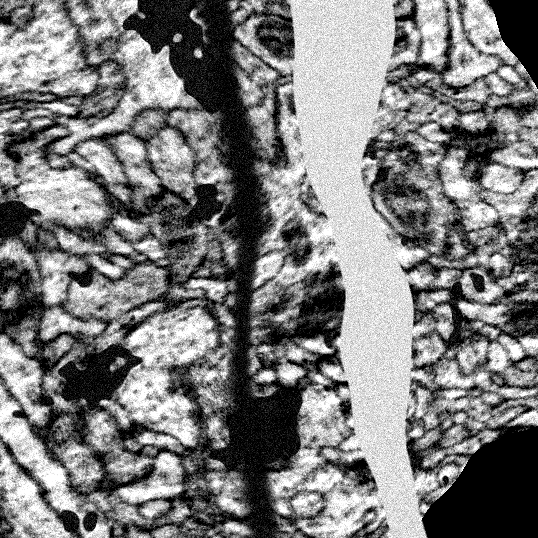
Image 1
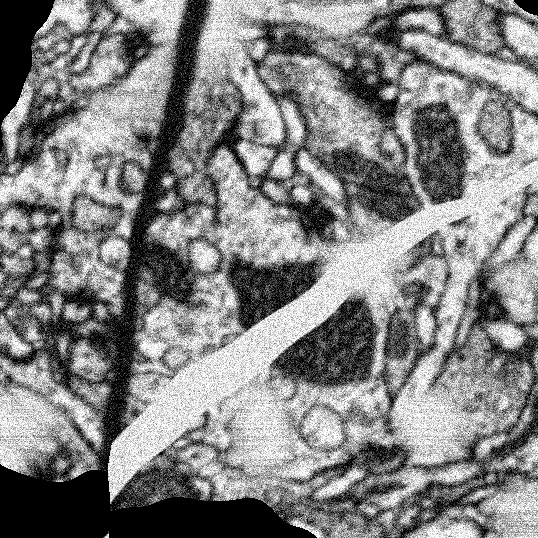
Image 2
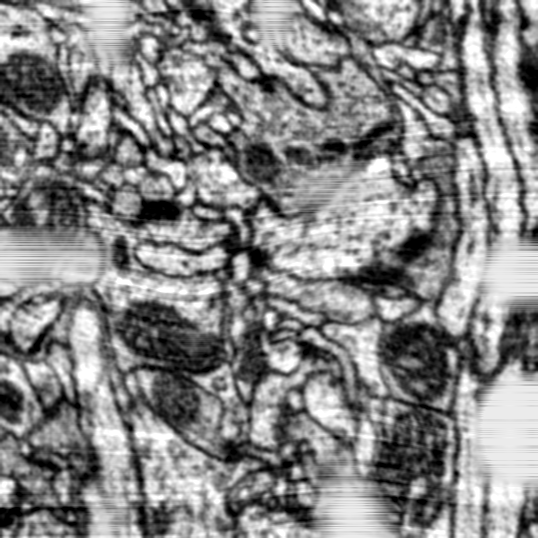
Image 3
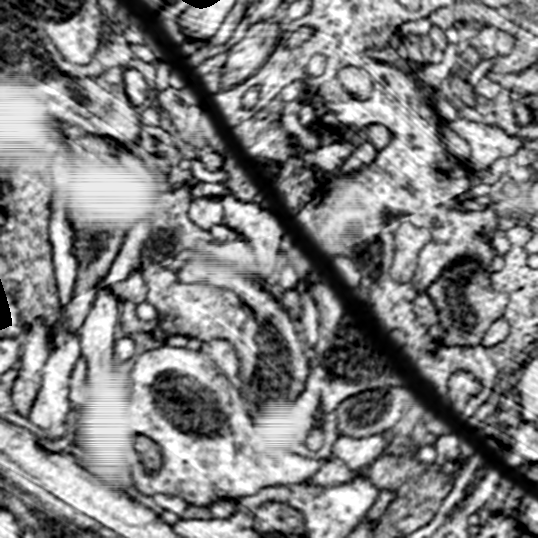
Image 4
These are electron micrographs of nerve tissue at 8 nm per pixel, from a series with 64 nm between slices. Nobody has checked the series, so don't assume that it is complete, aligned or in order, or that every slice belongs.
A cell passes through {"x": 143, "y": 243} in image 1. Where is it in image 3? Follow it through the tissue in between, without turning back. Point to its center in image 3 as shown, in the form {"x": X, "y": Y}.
{"x": 271, "y": 321}

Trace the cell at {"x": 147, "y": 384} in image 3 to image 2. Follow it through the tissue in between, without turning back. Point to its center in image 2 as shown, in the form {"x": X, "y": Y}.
{"x": 402, "y": 340}

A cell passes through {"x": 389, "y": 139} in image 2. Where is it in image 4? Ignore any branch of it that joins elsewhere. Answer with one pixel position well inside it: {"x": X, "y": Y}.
{"x": 223, "y": 353}

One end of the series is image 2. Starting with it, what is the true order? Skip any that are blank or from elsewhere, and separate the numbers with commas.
2, 4, 1, 3

